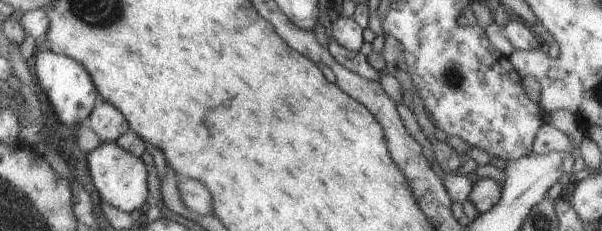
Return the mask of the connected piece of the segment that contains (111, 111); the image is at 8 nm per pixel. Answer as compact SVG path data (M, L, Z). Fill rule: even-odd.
M97 98L95 106L85 123L101 142L115 142L121 135L129 132L129 125L113 105Z

